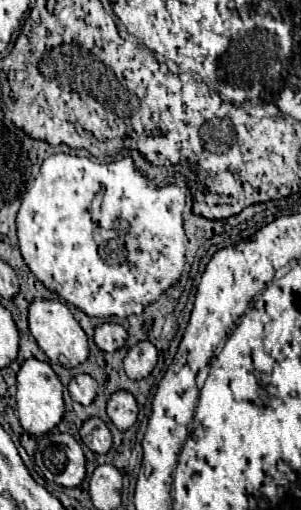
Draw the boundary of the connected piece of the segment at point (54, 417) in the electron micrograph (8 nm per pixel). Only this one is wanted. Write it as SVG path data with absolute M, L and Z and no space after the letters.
M29 358L21 364L21 370L17 374L17 412L21 426L29 434L39 436L49 432L55 424L59 424L63 416L63 384L47 362Z

